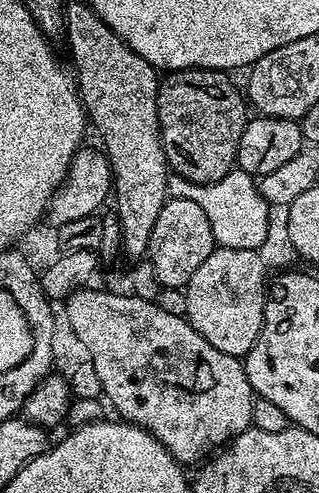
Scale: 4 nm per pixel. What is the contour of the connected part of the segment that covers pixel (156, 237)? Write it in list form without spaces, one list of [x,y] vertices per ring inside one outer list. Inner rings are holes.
[[[170,198],[160,210],[156,226],[152,226],[148,260],[155,267],[162,288],[185,289],[192,274],[203,265],[204,258],[212,254],[215,247],[212,228],[204,210],[185,198]]]

